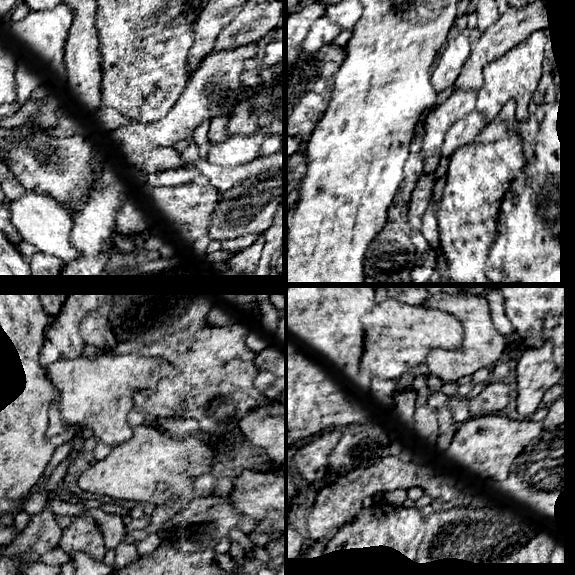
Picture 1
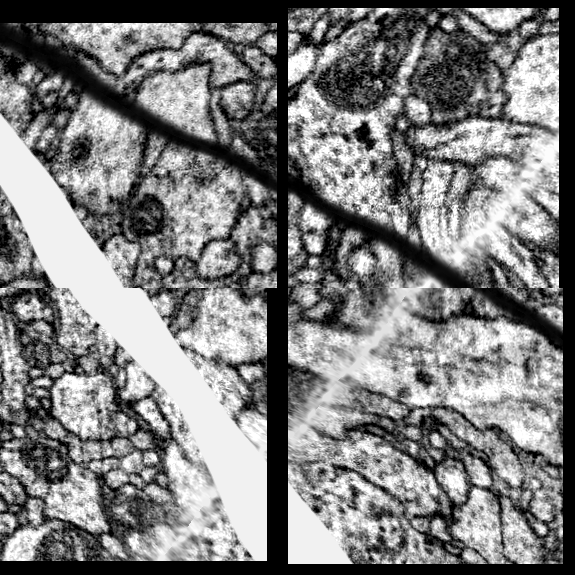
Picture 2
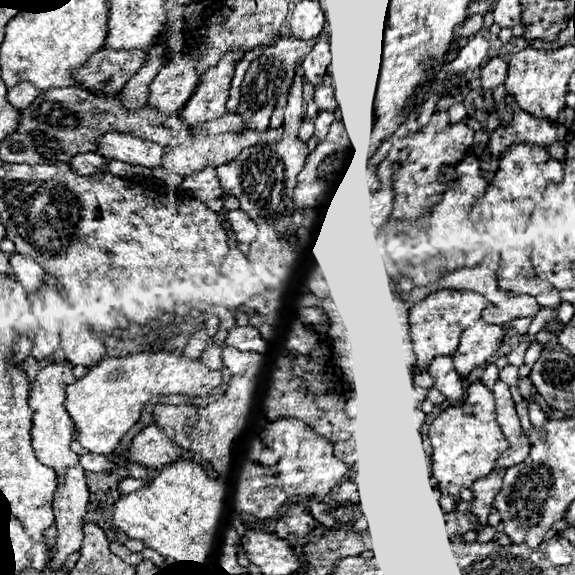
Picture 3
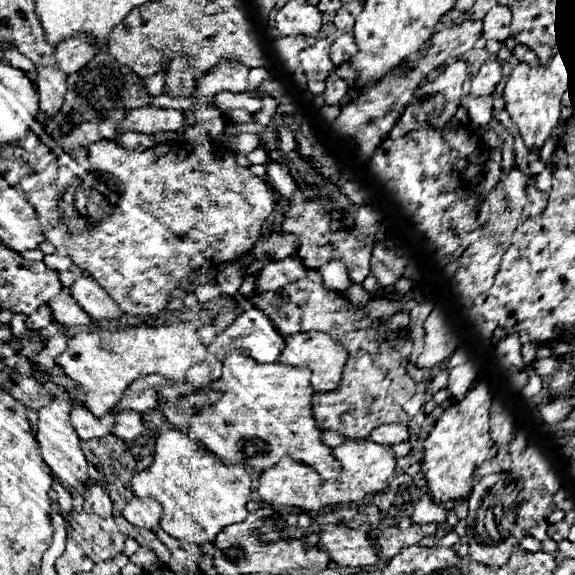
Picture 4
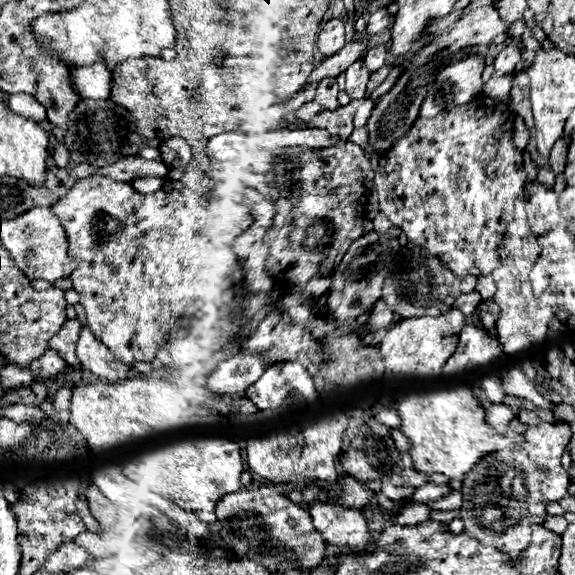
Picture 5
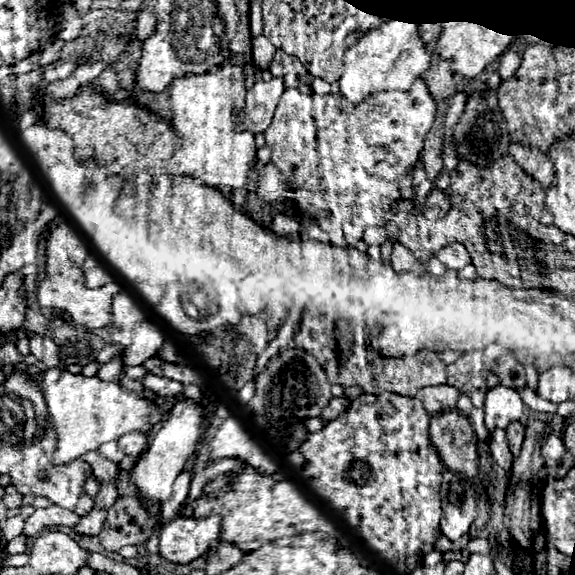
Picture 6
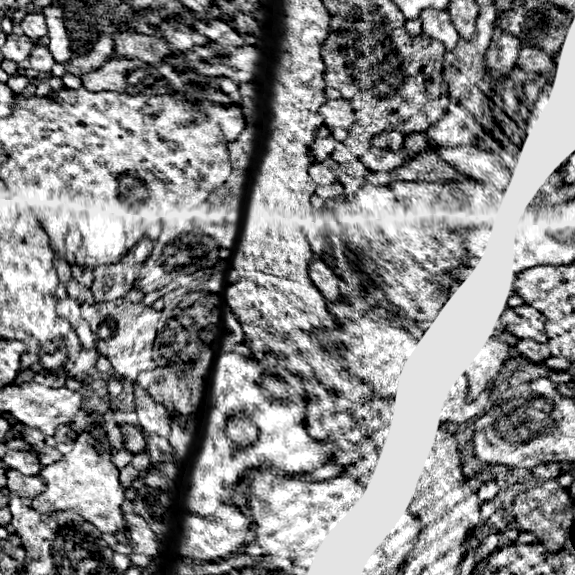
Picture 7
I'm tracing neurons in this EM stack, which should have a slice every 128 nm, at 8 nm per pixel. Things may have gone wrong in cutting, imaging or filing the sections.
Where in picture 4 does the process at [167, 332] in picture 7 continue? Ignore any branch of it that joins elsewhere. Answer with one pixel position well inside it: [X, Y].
[373, 393]

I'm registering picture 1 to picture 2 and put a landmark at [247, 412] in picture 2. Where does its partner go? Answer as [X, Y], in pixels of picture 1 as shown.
[421, 311]

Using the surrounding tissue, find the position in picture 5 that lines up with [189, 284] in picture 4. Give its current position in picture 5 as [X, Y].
[162, 345]

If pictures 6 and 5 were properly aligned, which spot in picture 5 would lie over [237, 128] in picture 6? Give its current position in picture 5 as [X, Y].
[125, 390]

